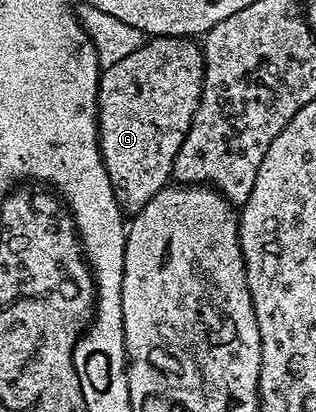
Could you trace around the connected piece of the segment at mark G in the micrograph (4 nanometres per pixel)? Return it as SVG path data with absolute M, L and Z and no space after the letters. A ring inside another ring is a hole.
M150 37L120 64L102 69L97 93L97 139L101 141L101 159L107 168L111 188L122 214L132 216L153 199L173 178L175 156L191 128L191 120L201 103L201 85L205 75L205 55L200 45L188 38Z

